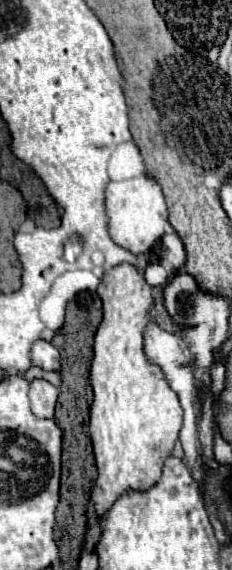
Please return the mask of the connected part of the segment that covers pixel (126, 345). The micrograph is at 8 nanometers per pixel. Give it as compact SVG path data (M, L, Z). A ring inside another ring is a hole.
M122 263L104 273L98 285L98 297L102 299L104 321L94 337L94 359L90 367L90 385L94 389L94 401L90 407L90 437L94 443L94 457L98 467L98 479L92 489L92 503L98 515L104 515L112 503L128 489L144 491L152 487L160 475L164 459L172 453L182 427L182 407L178 395L170 389L162 369L154 365L144 353L144 331L152 321L152 287L144 281L142 271L130 263Z

